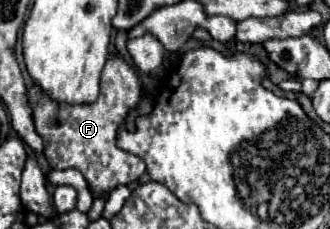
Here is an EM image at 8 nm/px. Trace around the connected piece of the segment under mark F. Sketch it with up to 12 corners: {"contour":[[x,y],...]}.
{"contour":[[110,56],[94,104],[28,98],[50,168],[76,168],[92,194],[138,180],[116,146],[140,100],[132,66]]}

